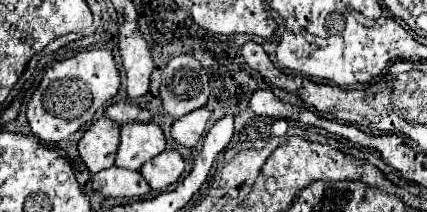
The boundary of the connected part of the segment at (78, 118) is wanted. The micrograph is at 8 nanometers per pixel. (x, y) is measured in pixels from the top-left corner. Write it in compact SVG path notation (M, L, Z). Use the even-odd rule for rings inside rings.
M92 49L78 53L72 59L58 61L54 67L46 71L42 83L38 85L28 103L26 117L32 133L46 143L68 139L82 125L94 119L98 109L118 93L120 83L122 83L120 71L114 63L112 53L106 49Z

